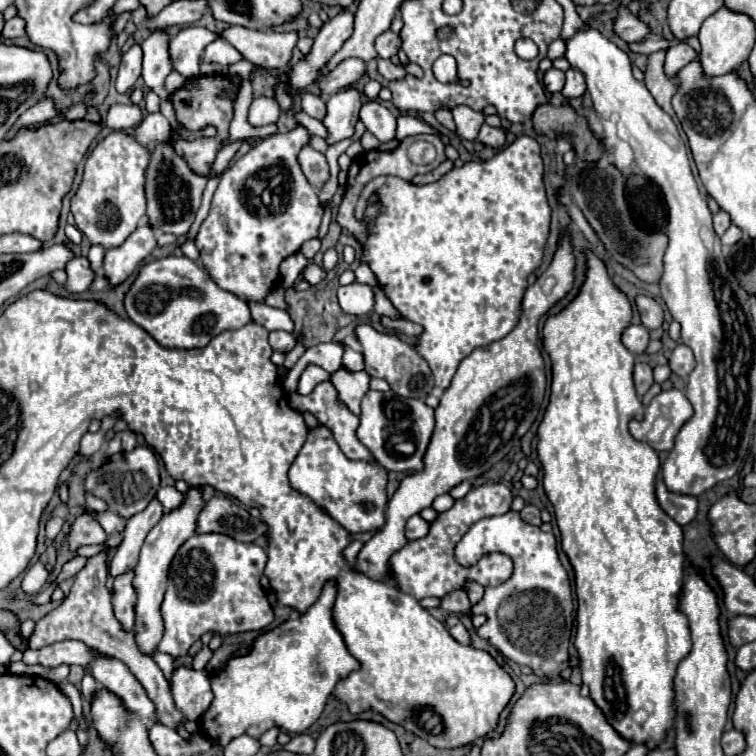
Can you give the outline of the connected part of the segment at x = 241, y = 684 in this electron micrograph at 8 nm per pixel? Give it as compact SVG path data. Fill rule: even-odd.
M328 582L316 604L312 604L304 616L262 634L252 654L234 658L222 674L212 674L214 700L198 722L210 740L226 746L240 734L258 738L272 726L302 734L318 720L336 682L360 666L356 658L348 654L332 622L334 600L336 584Z

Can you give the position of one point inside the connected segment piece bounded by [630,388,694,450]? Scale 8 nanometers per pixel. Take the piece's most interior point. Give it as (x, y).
(671, 404)

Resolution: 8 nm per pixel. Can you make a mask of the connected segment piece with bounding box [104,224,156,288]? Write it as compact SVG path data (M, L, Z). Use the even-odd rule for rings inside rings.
M144 224L126 238L124 246L108 250L104 256L104 276L108 280L108 288L116 288L118 284L122 284L140 266L140 262L152 254L154 248L154 230Z

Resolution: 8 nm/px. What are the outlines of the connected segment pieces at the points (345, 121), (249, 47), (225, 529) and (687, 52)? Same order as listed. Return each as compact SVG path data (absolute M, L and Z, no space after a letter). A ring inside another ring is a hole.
M354 88L340 90L338 94L330 96L326 104L328 104L328 114L322 120L322 124L328 130L328 136L326 136L328 146L332 146L344 138L352 138L354 126L358 120L358 112L362 106L360 92L356 92Z
M230 26L222 34L236 50L244 54L246 60L258 66L272 66L284 68L292 60L292 50L298 42L296 32L260 32L248 30L242 26Z
M226 496L210 498L198 514L196 534L218 532L240 542L254 542L258 536L266 536L268 528L260 518L252 518L248 510L238 506Z
M680 42L676 46L670 46L666 50L666 64L664 64L664 72L670 80L676 80L678 72L690 64L692 60L696 58L696 52L686 44L686 42Z

